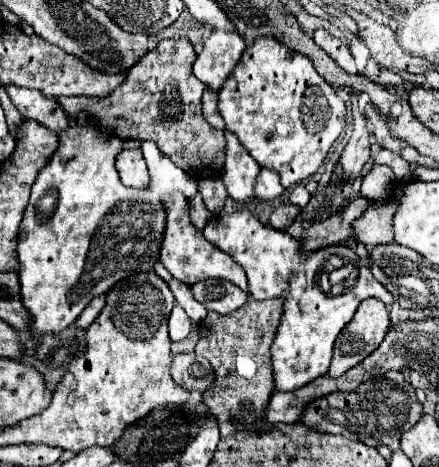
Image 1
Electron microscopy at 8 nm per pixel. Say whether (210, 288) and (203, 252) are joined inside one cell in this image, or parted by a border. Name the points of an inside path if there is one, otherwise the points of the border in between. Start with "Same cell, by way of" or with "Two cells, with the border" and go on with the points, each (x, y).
Two cells, with the border (190, 286), (205, 279), (215, 278), (231, 281), (239, 289), (248, 292)

